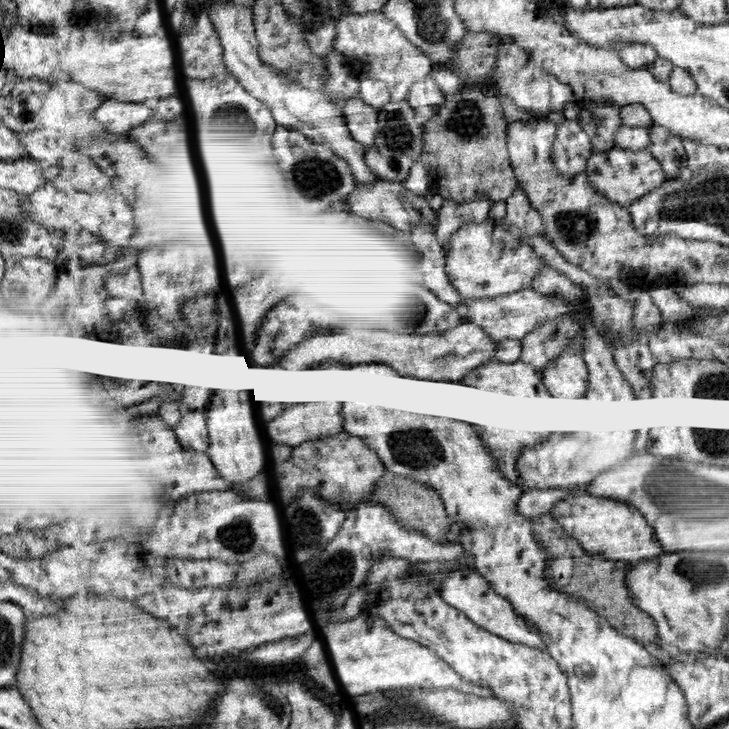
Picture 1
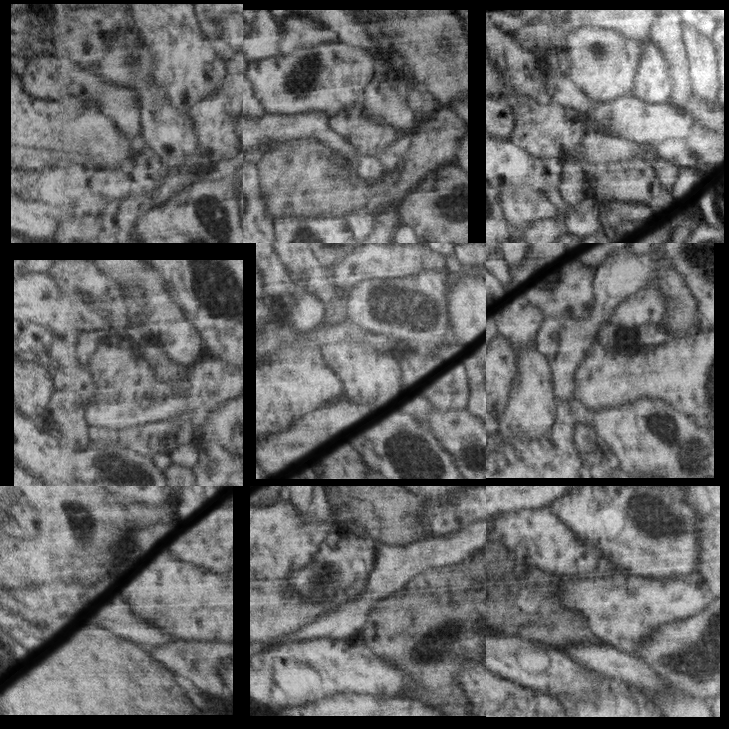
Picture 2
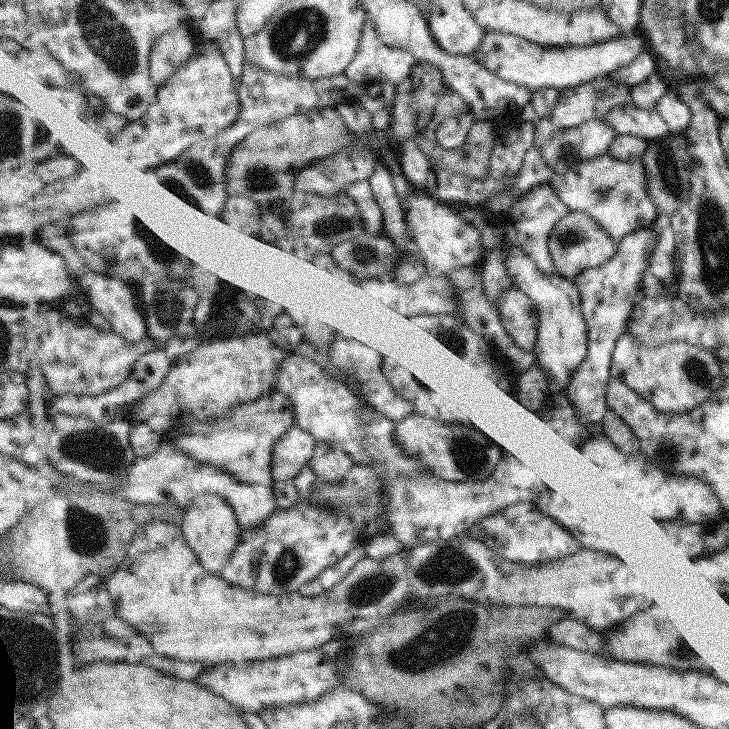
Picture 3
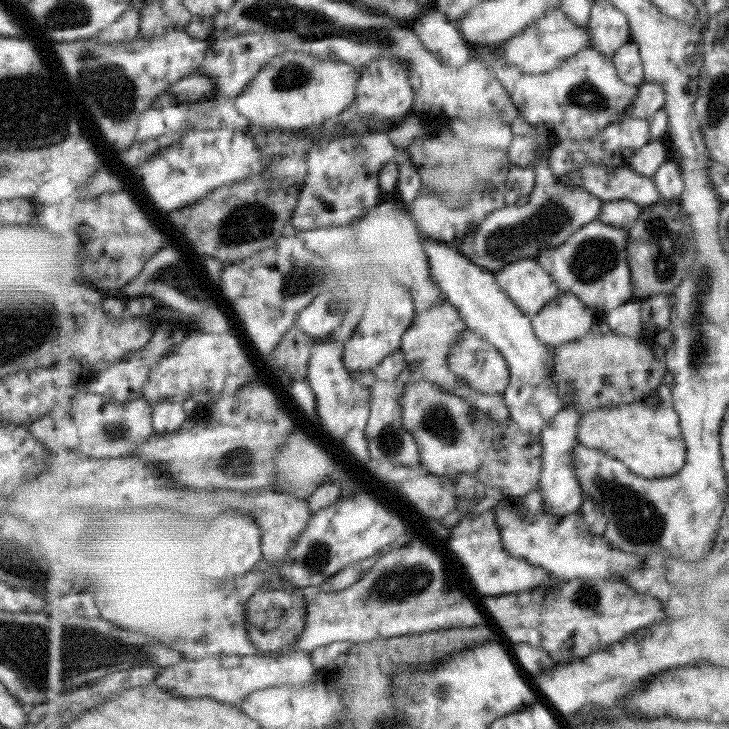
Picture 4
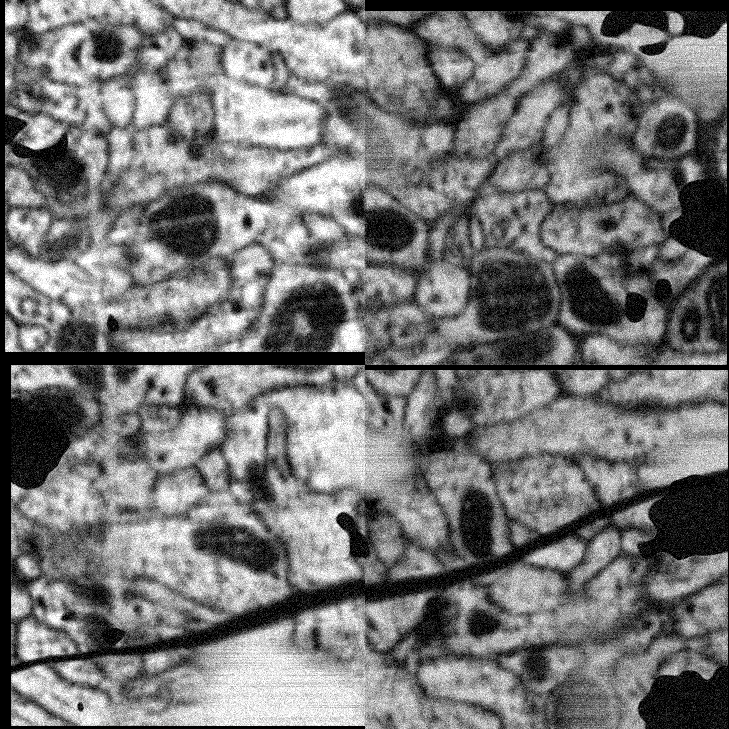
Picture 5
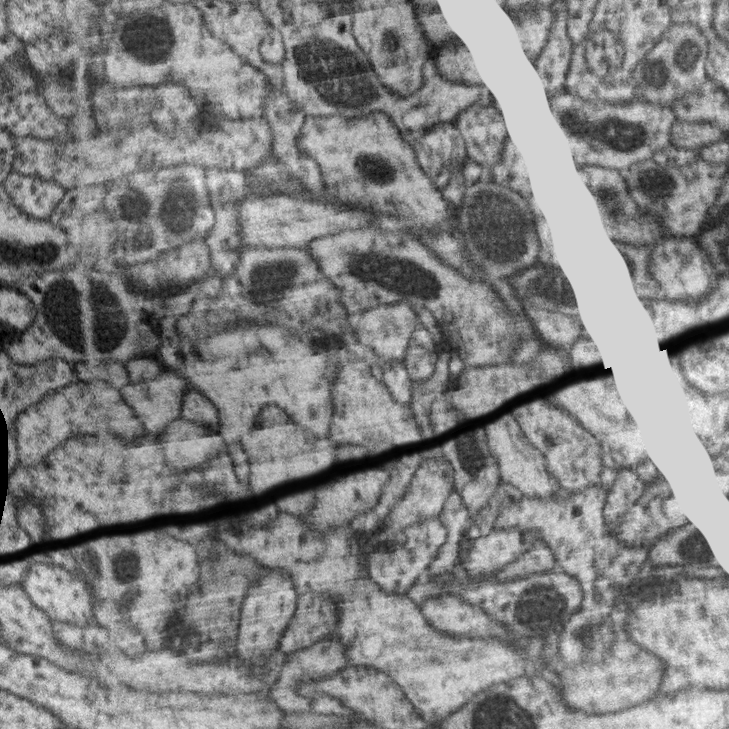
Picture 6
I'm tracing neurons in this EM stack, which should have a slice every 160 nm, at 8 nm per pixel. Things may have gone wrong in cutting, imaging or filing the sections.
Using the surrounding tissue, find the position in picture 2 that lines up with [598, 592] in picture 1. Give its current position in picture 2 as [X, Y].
[575, 613]

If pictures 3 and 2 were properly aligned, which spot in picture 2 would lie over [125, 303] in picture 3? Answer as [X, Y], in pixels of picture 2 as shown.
[165, 326]

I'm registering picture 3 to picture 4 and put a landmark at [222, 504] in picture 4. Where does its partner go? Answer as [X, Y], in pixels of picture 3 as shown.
[203, 510]

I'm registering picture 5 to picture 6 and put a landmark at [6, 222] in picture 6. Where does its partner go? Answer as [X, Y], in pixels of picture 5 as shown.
[22, 256]

